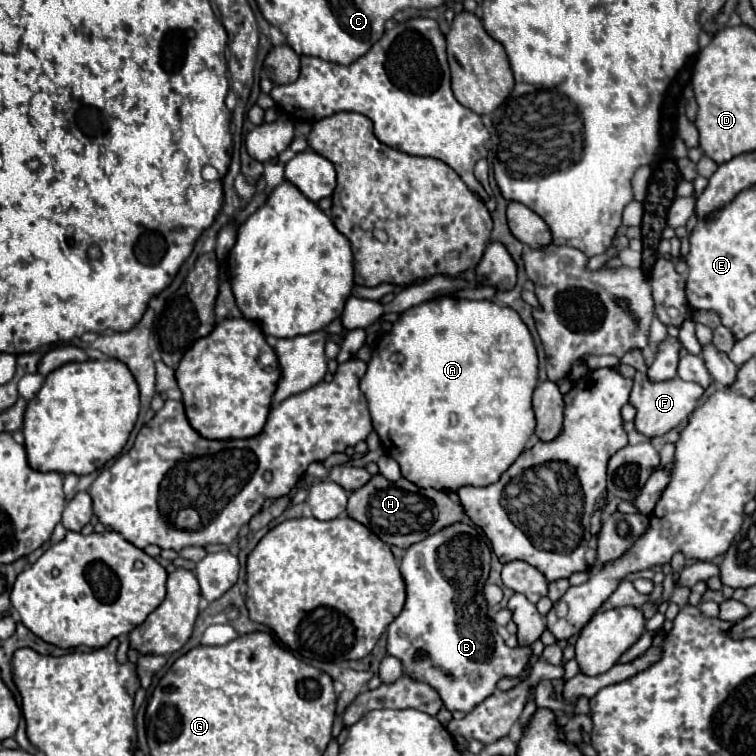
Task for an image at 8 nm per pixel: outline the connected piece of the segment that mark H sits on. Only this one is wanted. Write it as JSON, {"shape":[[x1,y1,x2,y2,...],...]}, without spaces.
{"shape":[[377,474,365,486,351,492,347,514,353,520,365,524,383,542,391,546,407,548,427,538,427,534,435,534,435,530,441,530,443,526,449,526,451,522,459,522,465,512,457,502,453,502,441,490,419,488,407,478,399,478,397,482,391,482,385,476]]}

